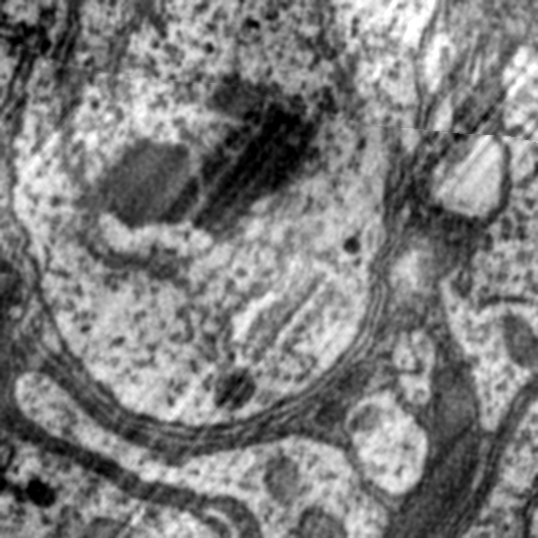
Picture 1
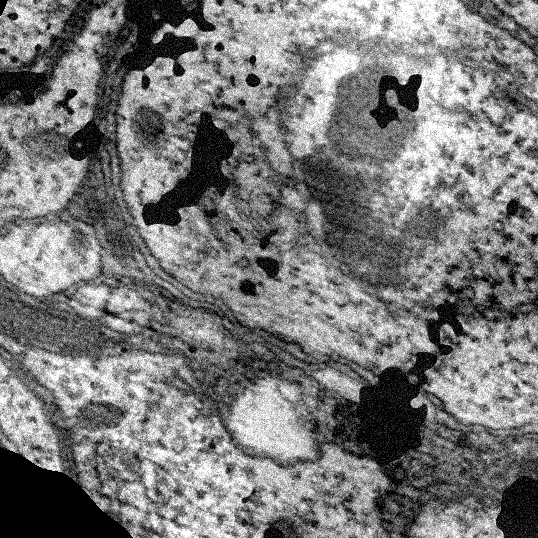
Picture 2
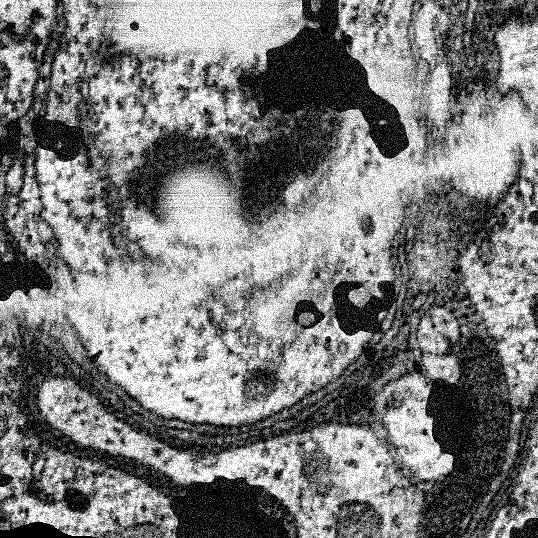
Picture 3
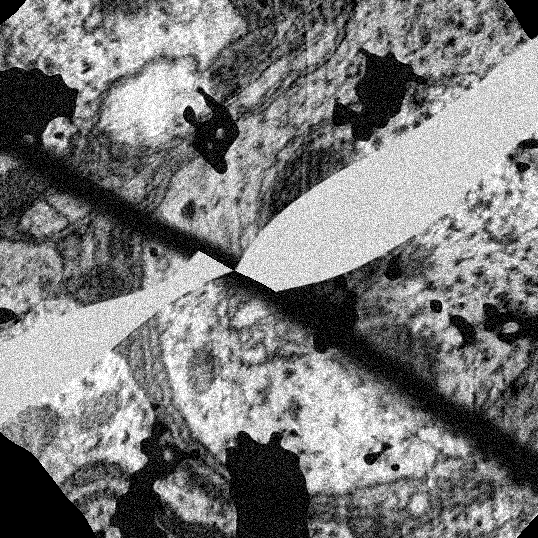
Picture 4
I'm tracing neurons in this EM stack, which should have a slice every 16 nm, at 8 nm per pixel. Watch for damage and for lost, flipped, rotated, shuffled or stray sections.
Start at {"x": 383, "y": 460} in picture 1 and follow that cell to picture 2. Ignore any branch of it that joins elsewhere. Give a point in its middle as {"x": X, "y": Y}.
{"x": 43, "y": 259}

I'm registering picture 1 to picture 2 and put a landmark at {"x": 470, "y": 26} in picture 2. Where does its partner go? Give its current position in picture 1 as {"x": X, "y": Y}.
{"x": 32, "y": 120}

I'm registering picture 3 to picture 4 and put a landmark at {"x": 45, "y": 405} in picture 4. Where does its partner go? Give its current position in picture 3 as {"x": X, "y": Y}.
{"x": 370, "y": 505}

